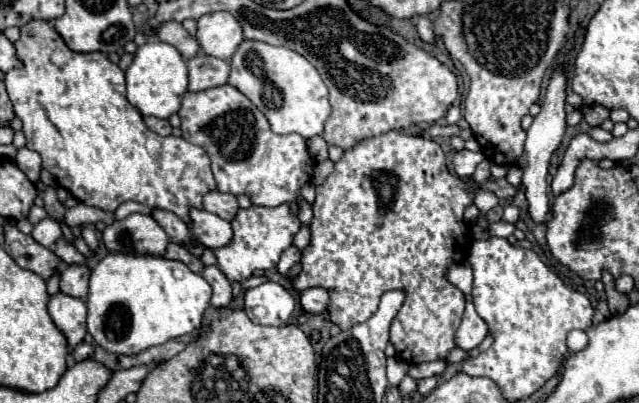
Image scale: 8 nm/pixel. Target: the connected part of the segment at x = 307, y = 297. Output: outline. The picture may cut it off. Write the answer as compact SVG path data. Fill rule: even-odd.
M311 287L299 293L299 303L309 313L323 313L327 309L327 301L329 301L329 293L319 287Z

